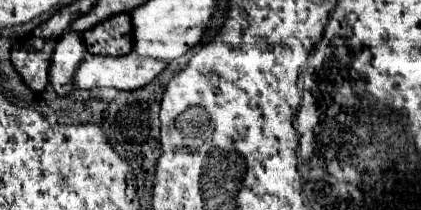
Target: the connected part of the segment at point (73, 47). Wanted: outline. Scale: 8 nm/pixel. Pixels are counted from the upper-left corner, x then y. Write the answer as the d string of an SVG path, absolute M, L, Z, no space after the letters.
M68 31L64 33L64 37L60 37L60 45L56 45L56 53L52 55L52 81L50 81L60 97L70 93L72 75L78 69L84 53L86 47L80 33Z

